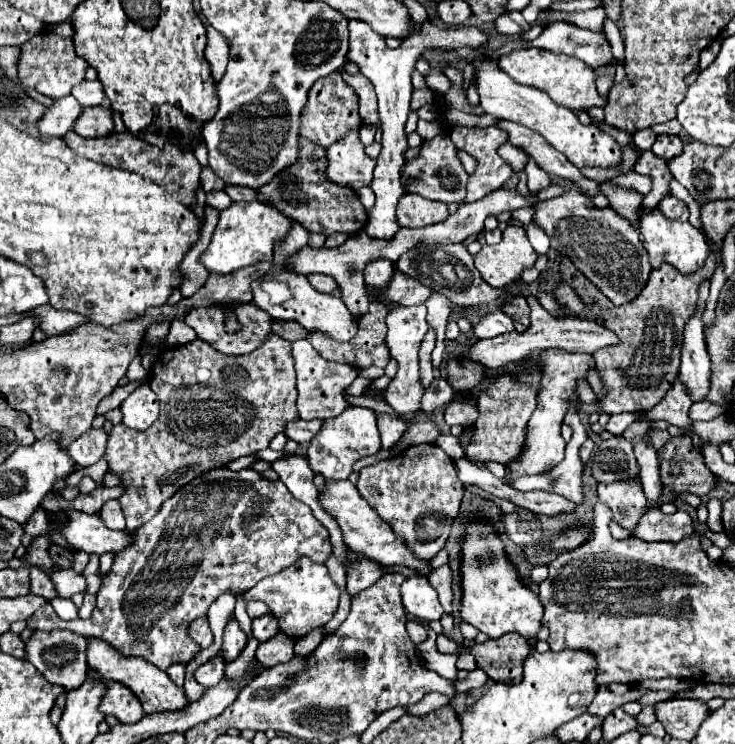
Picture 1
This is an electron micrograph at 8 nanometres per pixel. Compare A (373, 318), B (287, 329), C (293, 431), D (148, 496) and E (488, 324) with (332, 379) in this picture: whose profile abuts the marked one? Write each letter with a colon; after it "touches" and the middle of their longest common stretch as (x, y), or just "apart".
A: touches (328, 359)
B: touches (298, 338)
C: touches (311, 419)
D: touches (296, 380)
E: apart

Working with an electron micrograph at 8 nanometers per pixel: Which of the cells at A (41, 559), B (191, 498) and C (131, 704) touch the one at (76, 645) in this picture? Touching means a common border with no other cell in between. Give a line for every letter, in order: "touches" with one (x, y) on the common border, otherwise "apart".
A: apart
B: touches (61, 629)
C: apart

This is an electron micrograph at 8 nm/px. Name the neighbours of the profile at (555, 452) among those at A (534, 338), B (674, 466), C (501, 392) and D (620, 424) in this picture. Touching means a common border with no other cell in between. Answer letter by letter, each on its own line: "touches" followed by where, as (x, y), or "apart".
A: touches (568, 350)
B: apart
C: touches (526, 428)
D: apart

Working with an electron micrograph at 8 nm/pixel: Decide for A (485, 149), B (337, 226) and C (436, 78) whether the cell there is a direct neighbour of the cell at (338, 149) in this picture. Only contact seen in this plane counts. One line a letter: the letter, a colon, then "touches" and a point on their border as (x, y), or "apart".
A: apart
B: touches (331, 182)
C: apart

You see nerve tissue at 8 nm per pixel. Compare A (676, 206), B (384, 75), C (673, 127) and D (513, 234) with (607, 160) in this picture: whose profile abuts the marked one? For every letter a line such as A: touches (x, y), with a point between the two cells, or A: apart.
A: apart
B: touches (463, 45)
C: apart
D: apart

